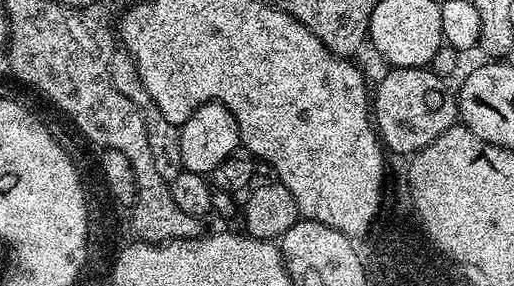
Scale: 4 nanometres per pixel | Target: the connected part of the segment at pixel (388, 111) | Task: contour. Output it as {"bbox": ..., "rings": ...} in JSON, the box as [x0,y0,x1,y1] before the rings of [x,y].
{"bbox":[372,67,459,155],"rings":[[[429,67],[420,69],[391,68],[382,77],[378,90],[372,93],[372,121],[387,150],[413,155],[428,147],[432,139],[444,135],[448,127],[459,120],[458,103],[453,92],[446,90],[447,82],[437,77]]]}

